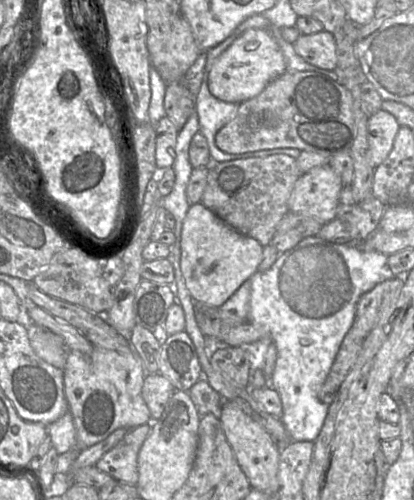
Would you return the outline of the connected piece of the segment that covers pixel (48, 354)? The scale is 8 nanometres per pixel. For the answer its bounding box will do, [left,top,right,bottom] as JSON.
[27,324,70,369]

